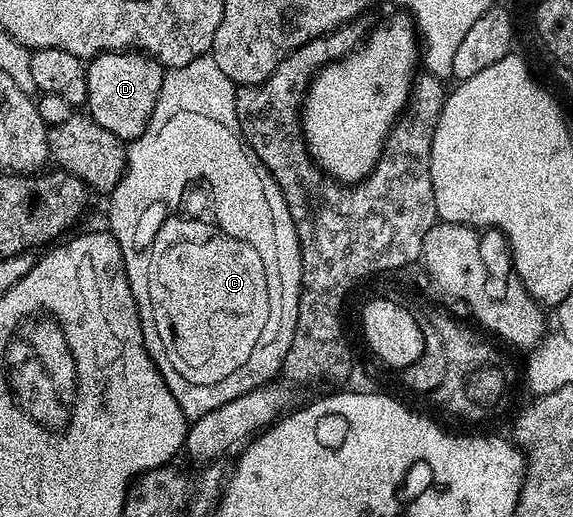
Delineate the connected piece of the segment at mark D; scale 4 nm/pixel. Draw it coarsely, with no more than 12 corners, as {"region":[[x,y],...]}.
{"region":[[140,52],[88,59],[85,106],[128,144],[147,128],[166,67]]}

